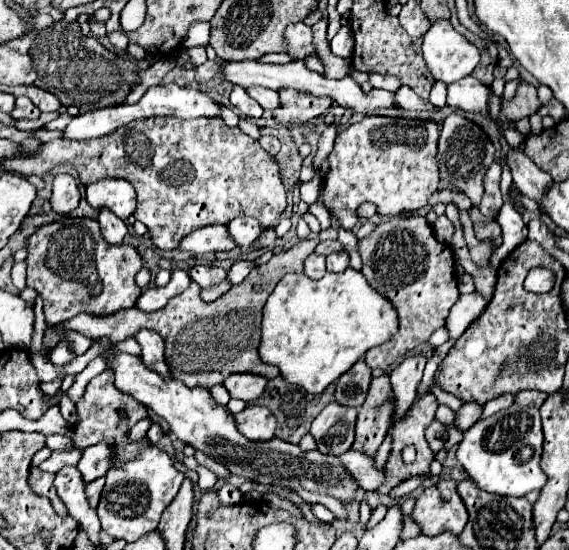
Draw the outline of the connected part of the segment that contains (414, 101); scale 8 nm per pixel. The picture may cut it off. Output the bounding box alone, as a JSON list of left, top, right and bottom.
[395,86,433,110]

